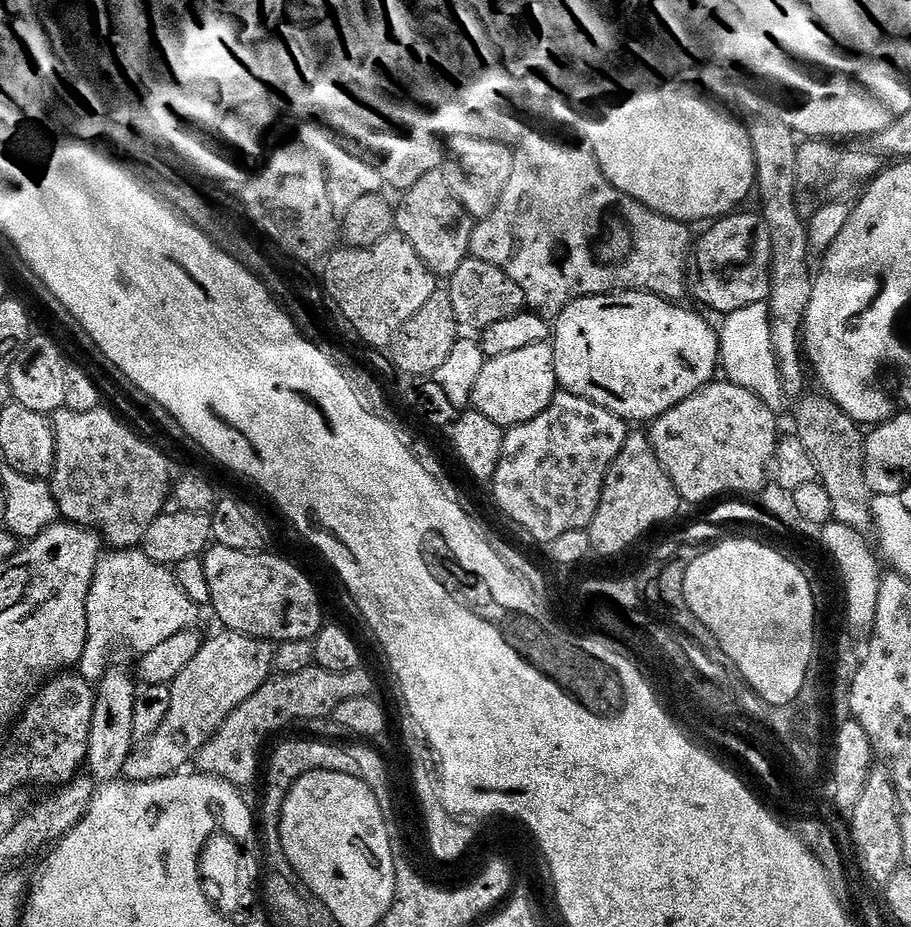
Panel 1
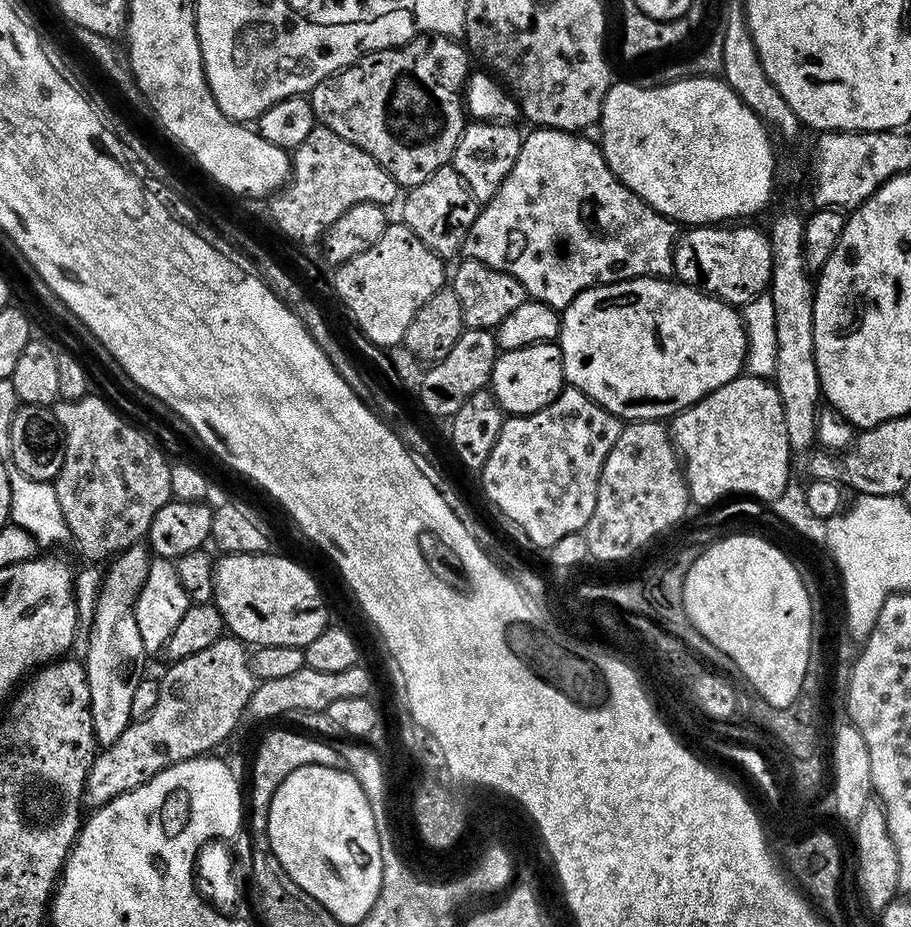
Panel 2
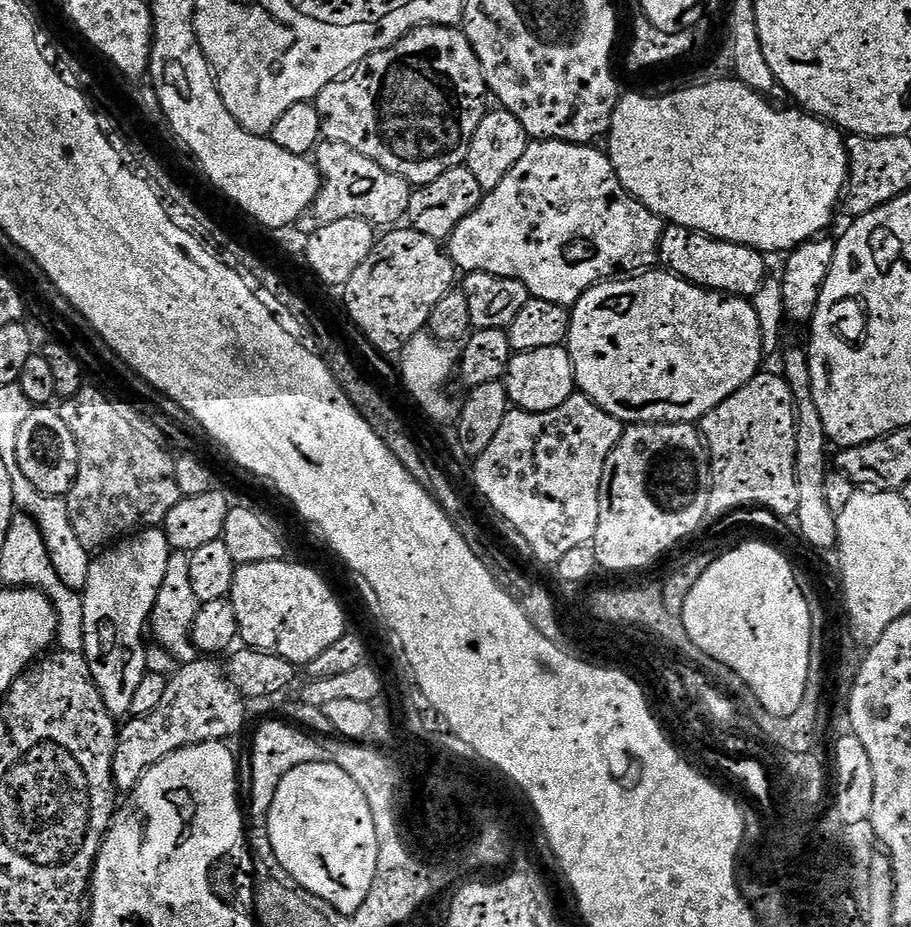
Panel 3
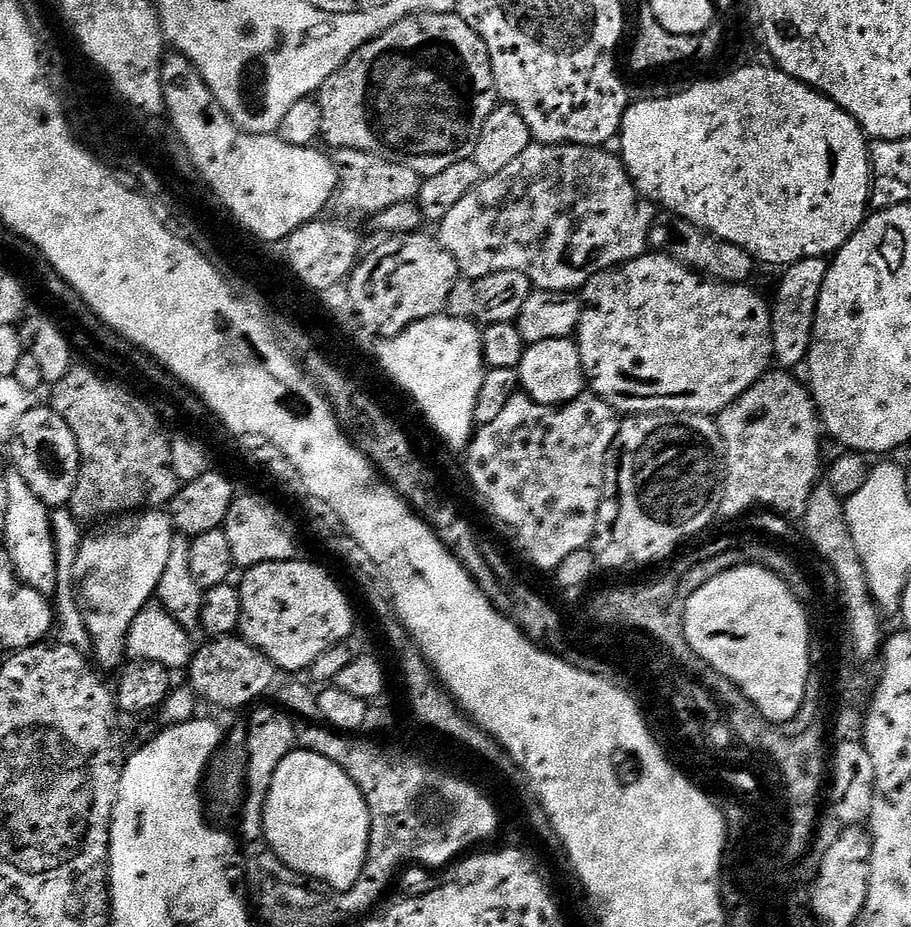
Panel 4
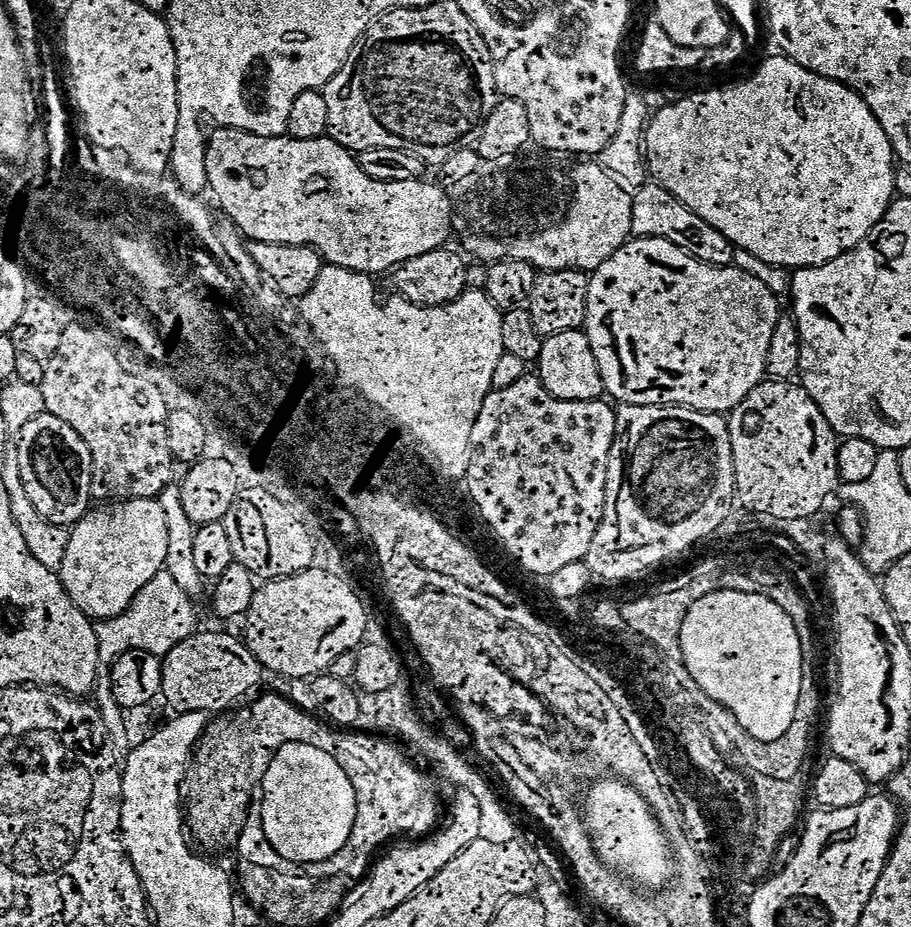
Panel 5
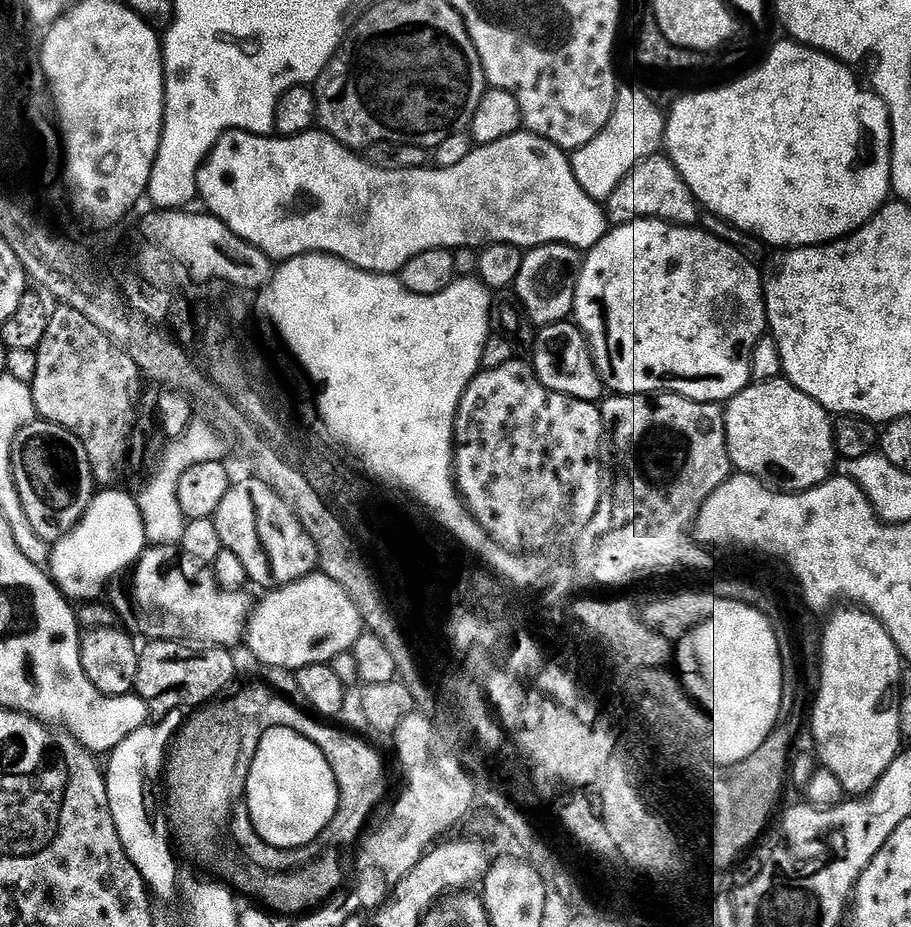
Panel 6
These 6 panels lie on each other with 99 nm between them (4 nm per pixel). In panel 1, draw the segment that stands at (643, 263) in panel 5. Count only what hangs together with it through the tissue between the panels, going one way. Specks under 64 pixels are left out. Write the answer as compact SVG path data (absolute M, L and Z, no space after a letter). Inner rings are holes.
M643 290L607 292L601 296L579 296L577 300L572 300L560 311L559 316L555 317L554 335L550 340L559 387L565 392L573 392L576 396L586 398L590 402L610 410L616 416L622 417L625 422L633 422L632 420L651 422L662 414L666 414L666 410L678 406L678 402L690 398L690 394L694 394L699 388L705 388L707 384L713 383L715 376L712 375L715 374L716 370L718 372L718 369L721 367L719 331L715 327L712 329L712 324L706 317L699 316L694 309L683 308L684 306L683 303L665 300L662 296L655 296L653 292Z

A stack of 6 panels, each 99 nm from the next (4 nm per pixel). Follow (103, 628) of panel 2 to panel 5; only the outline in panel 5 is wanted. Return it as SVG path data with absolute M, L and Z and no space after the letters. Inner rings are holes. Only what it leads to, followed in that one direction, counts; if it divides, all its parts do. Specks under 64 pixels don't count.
M157 499L155 500L122 500L100 506L89 511L71 529L68 543L64 545L64 557L58 569L58 575L69 598L85 616L99 622L122 614L134 602L134 598L142 587L154 575L165 571L166 546L168 531L166 530L166 514Z

